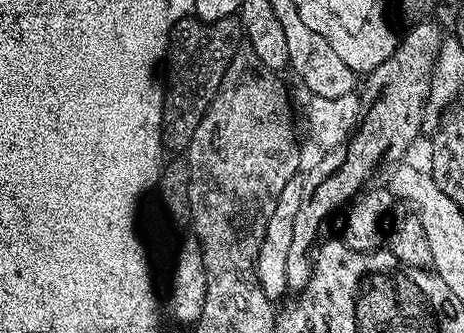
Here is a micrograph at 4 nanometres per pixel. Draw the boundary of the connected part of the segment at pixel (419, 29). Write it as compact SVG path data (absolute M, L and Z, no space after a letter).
M436 19L415 22L415 24L413 24L409 29L412 30L410 30L409 33L405 35L405 37L403 34L402 40L399 42L398 48L396 50L396 54L394 54L393 57L386 63L382 63L379 67L377 67L376 70L373 71L373 73L367 74L366 81L368 81L368 86L365 87L364 93L362 92L363 100L367 102L367 105L363 110L360 123L356 127L356 132L352 134L346 148L343 150L342 156L344 156L344 158L341 159L340 166L338 166L337 169L329 175L329 177L322 178L321 181L313 187L313 189L311 186L310 192L307 194L304 206L302 206L302 208L300 208L300 210L298 211L298 219L294 219L294 240L290 243L290 256L286 258L286 283L288 284L289 290L299 291L301 289L304 289L308 285L308 280L310 279L310 275L312 274L312 261L310 260L310 258L313 256L314 246L317 244L316 232L319 231L320 224L322 224L323 221L331 215L331 213L338 212L340 208L341 212L341 210L343 210L345 206L349 204L349 202L359 197L365 186L367 186L369 182L371 182L368 180L371 179L372 172L374 172L375 169L379 167L380 160L382 160L383 157L387 155L387 153L389 153L389 155L392 157L402 156L403 153L411 147L412 140L414 140L415 137L419 135L420 128L422 128L424 125L424 113L426 114L426 110L428 109L428 96L430 95L430 87L432 86L432 72L434 71L434 67L436 66L436 60L438 59L438 55L440 54L442 43L444 42L444 40L446 40L446 33L443 33L443 31L440 30L440 25L438 22L436 22Z

